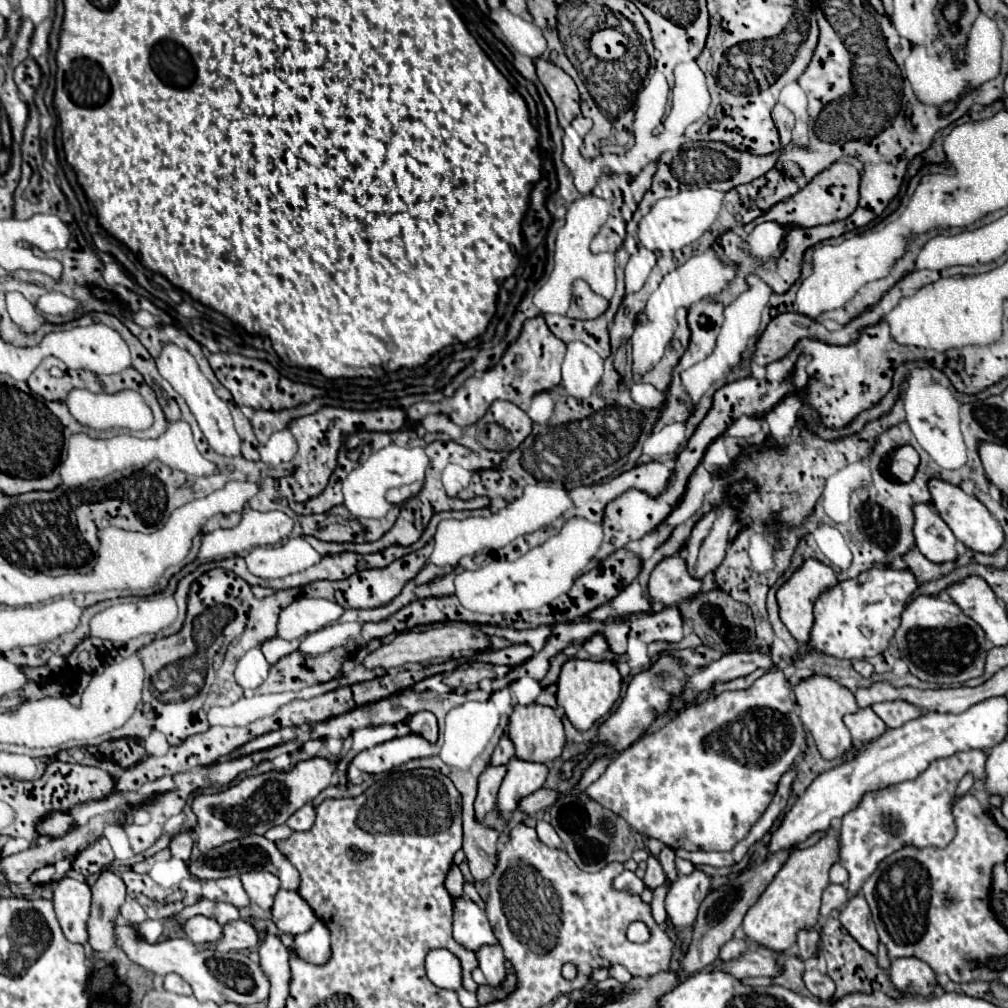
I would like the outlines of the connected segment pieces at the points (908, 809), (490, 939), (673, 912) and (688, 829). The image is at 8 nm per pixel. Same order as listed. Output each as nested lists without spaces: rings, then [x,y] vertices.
[[[959,752],[947,760],[935,760],[919,778],[871,792],[863,796],[861,804],[843,816],[841,826],[841,864],[845,846],[845,870],[849,872],[847,892],[851,896],[861,892],[865,880],[875,872],[877,864],[891,852],[903,846],[947,846],[955,836],[955,820],[951,816],[951,802],[957,792],[957,784],[963,774],[973,772],[975,778],[983,778],[985,772],[985,752]]]
[[[455,898],[453,938],[465,950],[471,950],[471,952],[477,952],[481,946],[499,944],[489,926],[485,912],[469,898]]]
[[[695,870],[689,876],[679,876],[665,898],[665,910],[667,910],[667,922],[675,930],[691,928],[699,910],[699,904],[709,892],[711,878],[703,872]]]
[[[775,668],[747,690],[723,692],[715,700],[697,702],[691,712],[675,716],[665,728],[623,750],[601,778],[585,788],[585,796],[625,818],[639,834],[657,838],[673,850],[731,850],[761,818],[781,774],[791,768],[793,758],[801,752],[805,730],[789,692],[791,686]]]

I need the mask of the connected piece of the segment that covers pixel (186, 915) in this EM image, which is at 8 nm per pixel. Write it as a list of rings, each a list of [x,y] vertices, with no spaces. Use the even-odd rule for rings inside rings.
[[[201,898],[197,904],[193,906],[187,906],[183,908],[179,914],[173,916],[173,922],[177,924],[177,930],[183,928],[183,924],[193,918],[193,916],[207,916],[207,918],[213,918],[217,920],[221,926],[225,926],[227,922],[233,922],[239,918],[239,910],[231,904],[221,904],[221,902],[213,902],[213,900],[207,900],[207,898]]]

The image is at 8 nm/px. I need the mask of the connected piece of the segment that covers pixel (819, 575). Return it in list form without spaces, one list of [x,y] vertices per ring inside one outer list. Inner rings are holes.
[[[805,560],[803,566],[791,576],[791,580],[787,580],[779,592],[777,592],[777,602],[779,602],[779,614],[781,620],[785,624],[785,628],[791,632],[791,636],[797,642],[809,642],[809,632],[813,628],[813,604],[819,598],[819,594],[827,592],[829,588],[833,588],[837,584],[837,576],[835,572],[821,564],[819,560]]]

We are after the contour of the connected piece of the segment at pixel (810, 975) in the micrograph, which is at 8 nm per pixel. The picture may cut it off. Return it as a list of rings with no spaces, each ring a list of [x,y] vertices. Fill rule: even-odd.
[[[811,970],[811,972],[805,972],[803,980],[805,980],[805,986],[809,988],[809,992],[815,994],[819,1000],[827,1002],[827,1000],[833,998],[833,994],[835,994],[835,982],[827,974]]]

